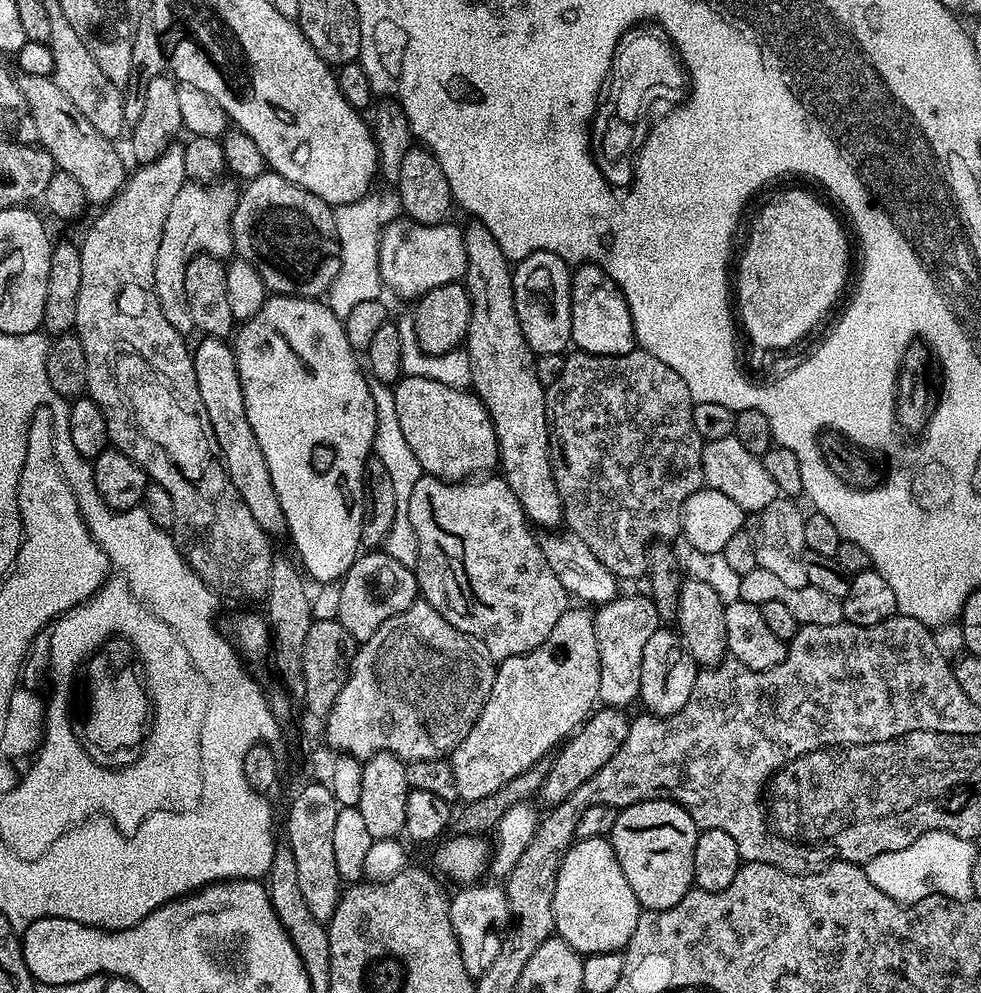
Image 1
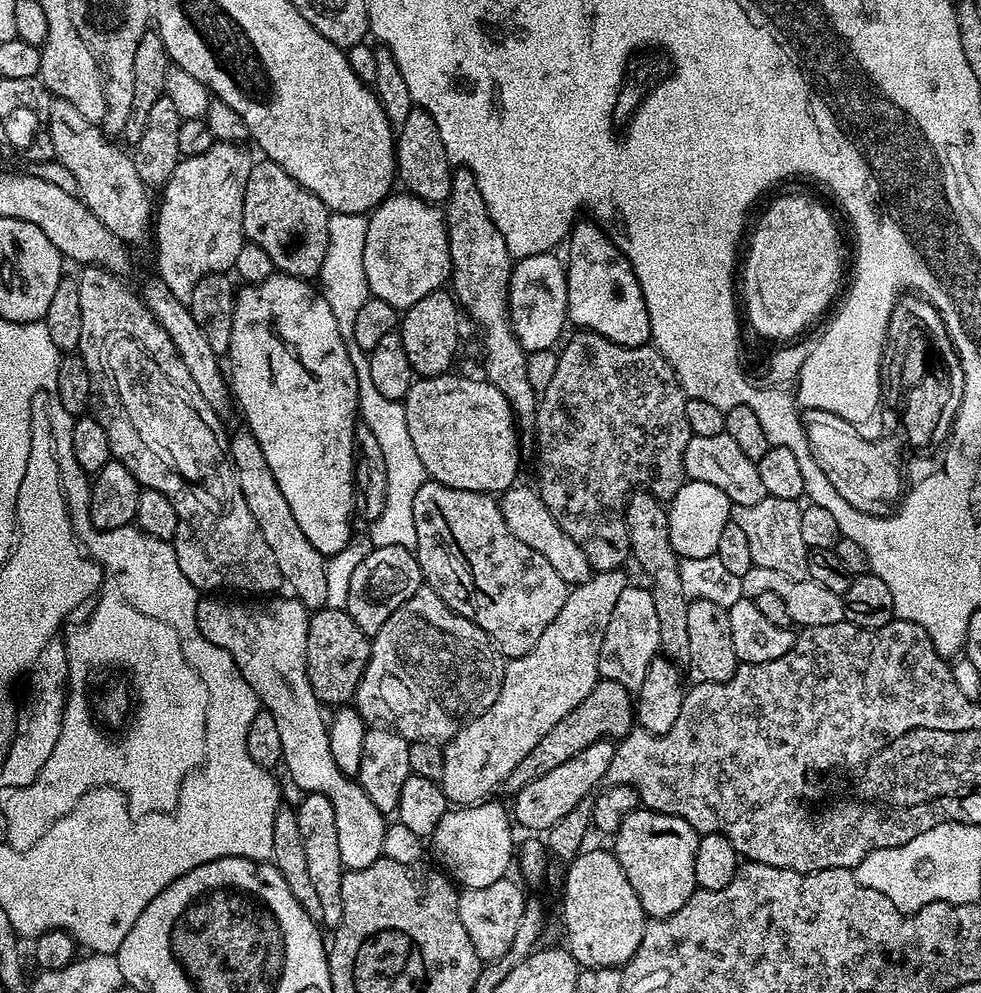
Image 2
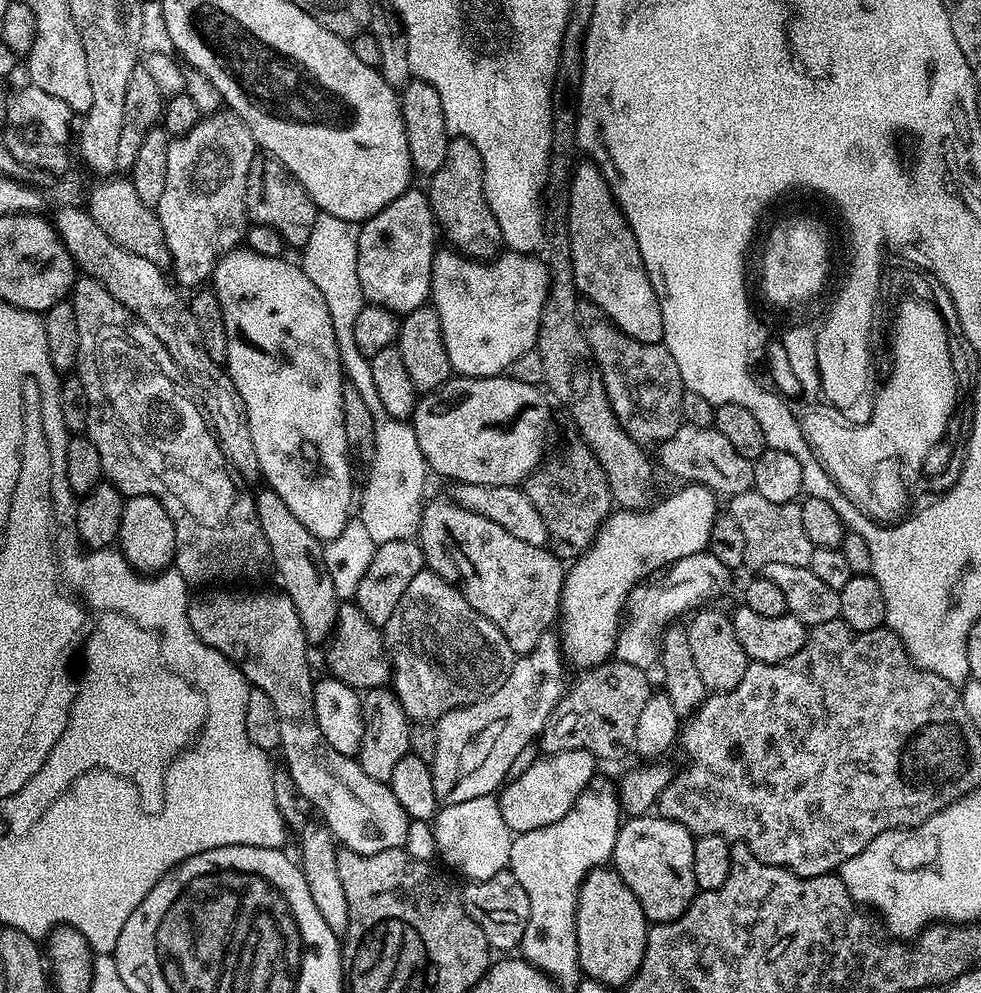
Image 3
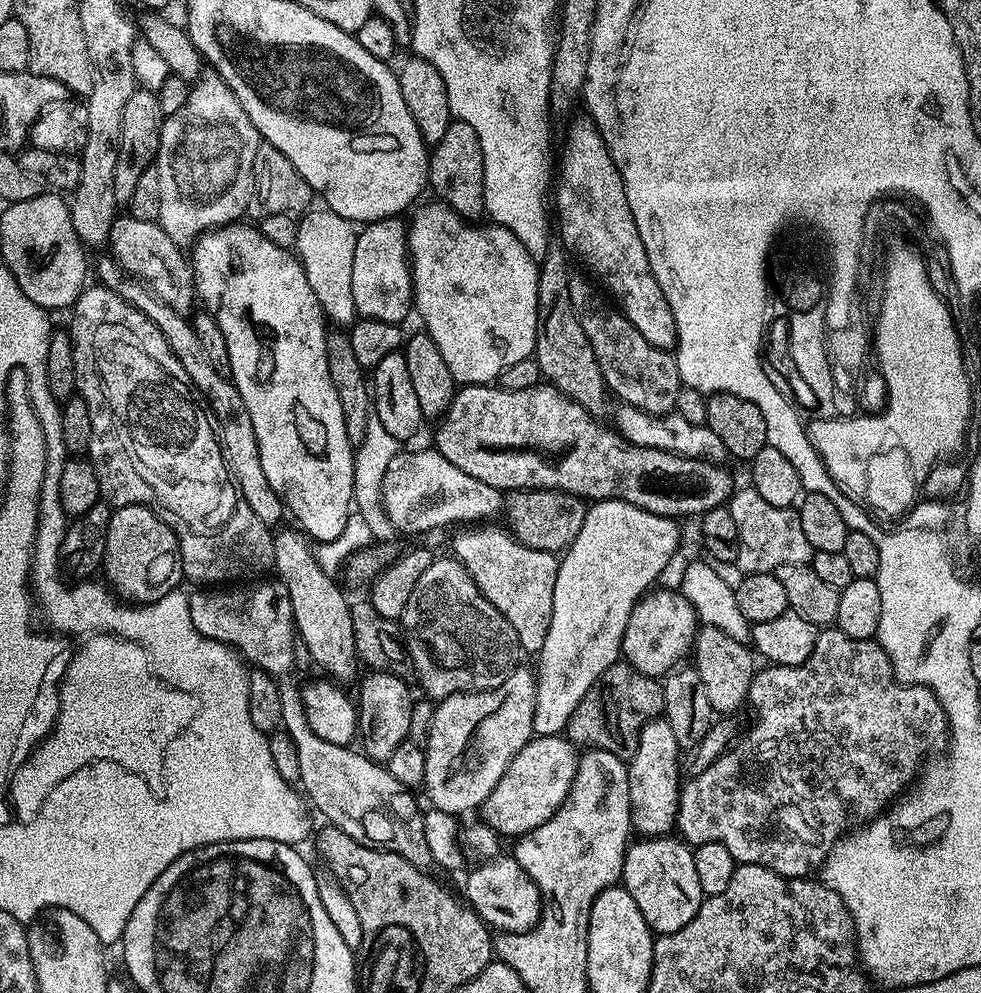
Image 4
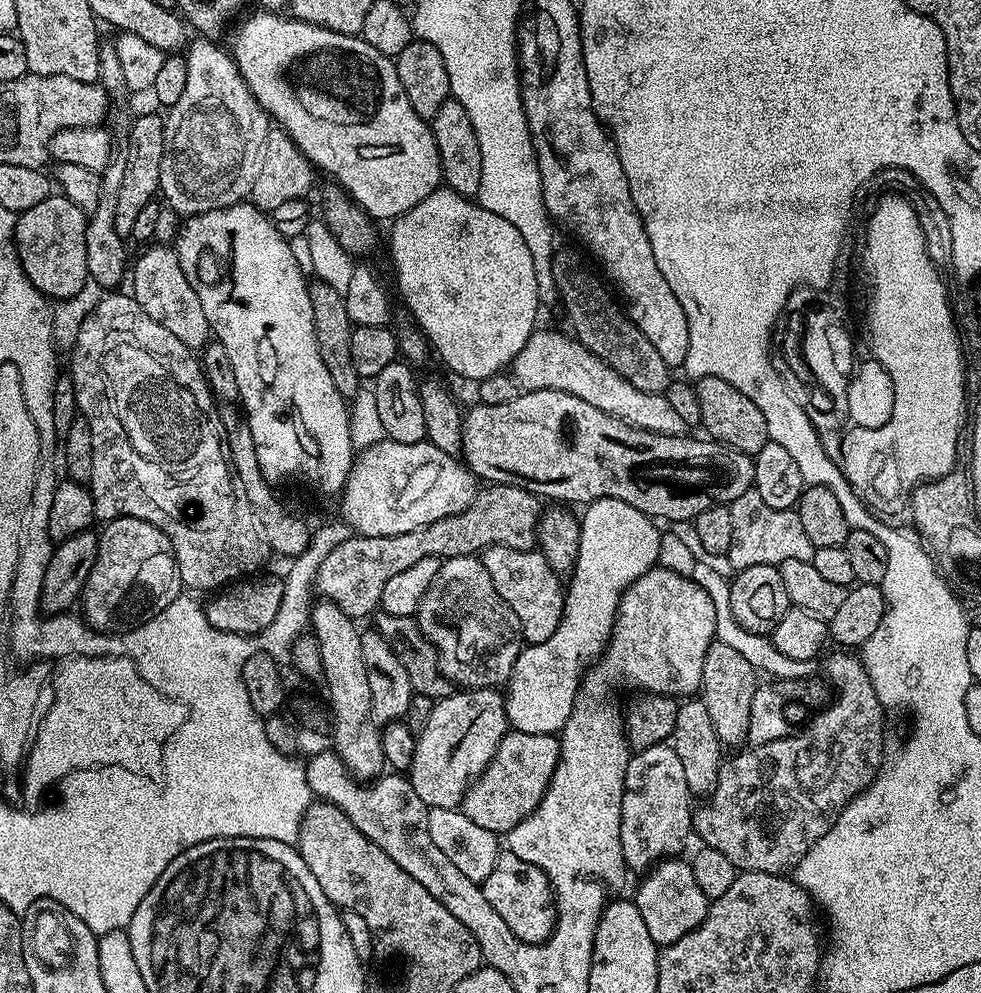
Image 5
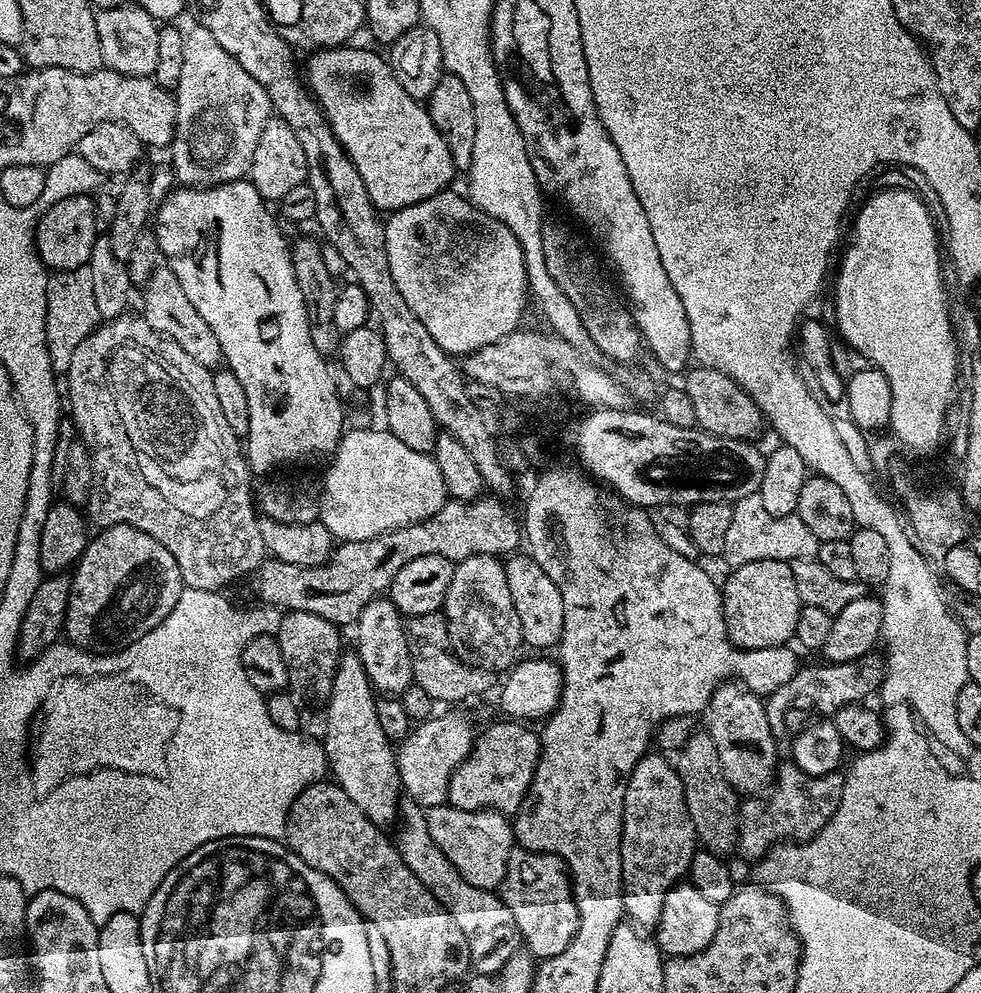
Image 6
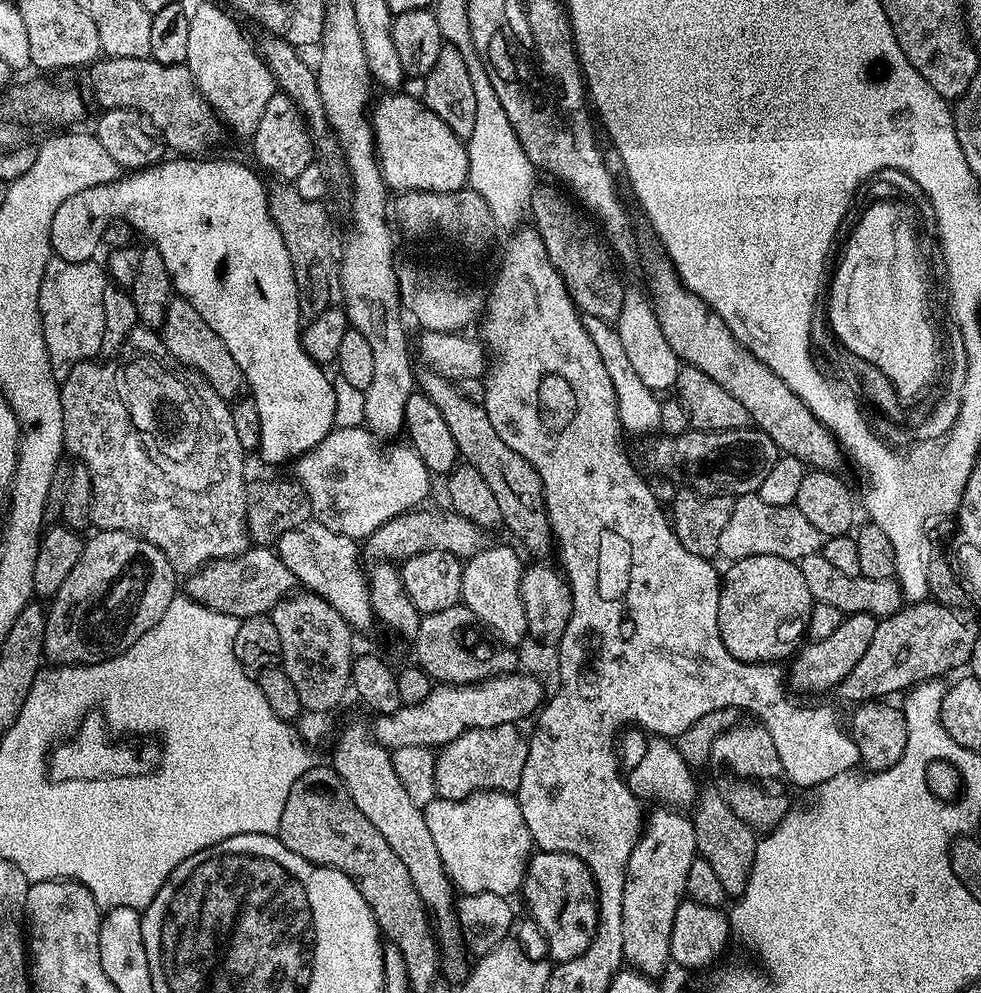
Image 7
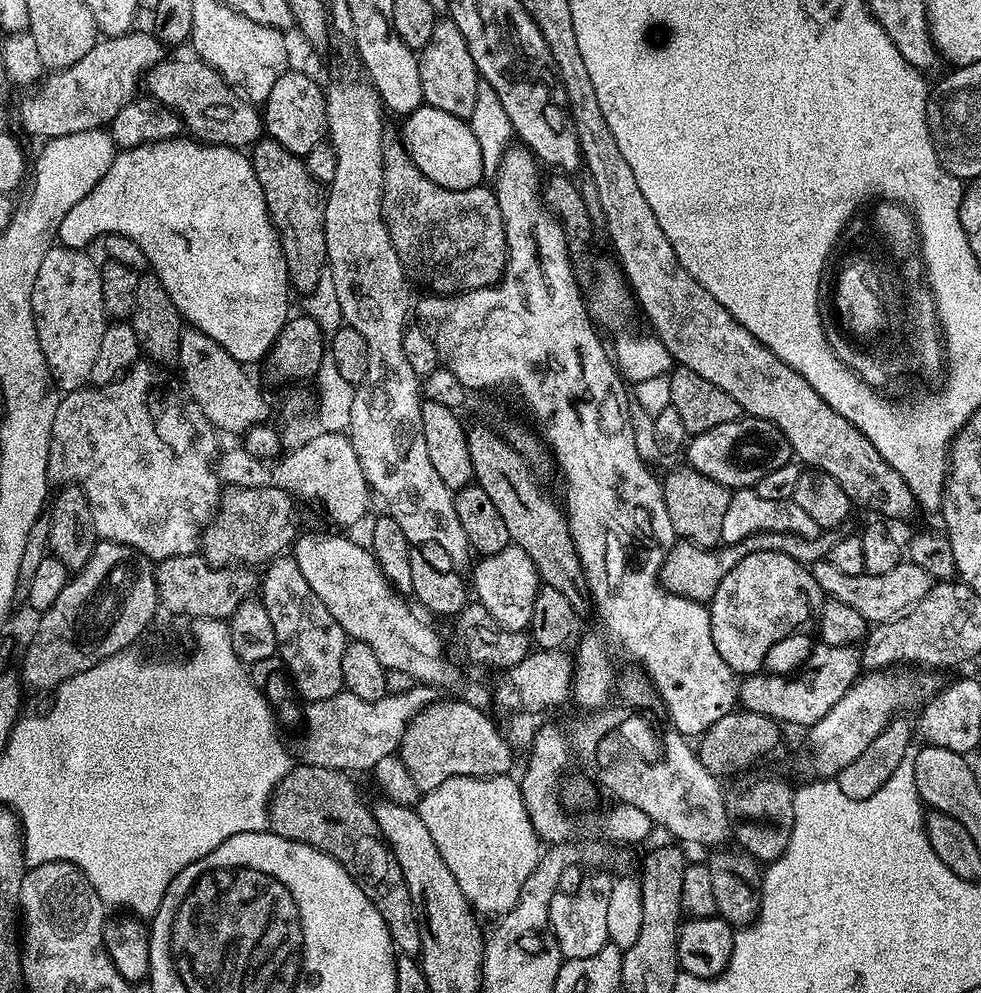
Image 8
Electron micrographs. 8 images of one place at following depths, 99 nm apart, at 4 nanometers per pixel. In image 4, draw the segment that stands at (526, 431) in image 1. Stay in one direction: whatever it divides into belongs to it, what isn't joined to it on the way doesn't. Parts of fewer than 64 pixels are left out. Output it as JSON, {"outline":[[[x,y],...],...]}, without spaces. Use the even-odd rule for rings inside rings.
{"outline":[[[453,119],[442,142],[436,144],[430,152],[428,182],[431,191],[436,191],[435,199],[451,207],[466,221],[476,222],[479,216],[485,215],[483,163],[482,142],[478,142],[474,126],[458,119]]]}

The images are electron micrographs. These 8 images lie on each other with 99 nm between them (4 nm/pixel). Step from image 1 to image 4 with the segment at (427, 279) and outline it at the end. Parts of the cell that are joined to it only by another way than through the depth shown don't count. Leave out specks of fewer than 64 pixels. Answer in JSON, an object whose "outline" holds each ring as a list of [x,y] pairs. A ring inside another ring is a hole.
{"outline":[[[403,219],[375,220],[361,227],[354,246],[351,289],[357,317],[403,325],[413,311],[412,269],[408,247],[409,225]]]}

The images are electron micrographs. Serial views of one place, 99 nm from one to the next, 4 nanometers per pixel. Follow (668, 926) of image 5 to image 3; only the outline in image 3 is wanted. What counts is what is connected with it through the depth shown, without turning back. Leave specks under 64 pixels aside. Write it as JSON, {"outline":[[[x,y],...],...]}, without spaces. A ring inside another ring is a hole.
{"outline":[[[656,814],[627,819],[612,851],[614,870],[630,886],[649,922],[677,920],[690,906],[698,889],[694,882],[695,837],[688,828]]]}

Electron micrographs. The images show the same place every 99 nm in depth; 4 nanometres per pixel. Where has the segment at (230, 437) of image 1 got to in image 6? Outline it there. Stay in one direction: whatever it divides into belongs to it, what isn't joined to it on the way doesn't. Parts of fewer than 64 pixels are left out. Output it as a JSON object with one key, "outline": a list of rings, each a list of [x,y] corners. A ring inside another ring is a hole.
{"outline":[[[345,651],[334,674],[332,695],[326,701],[328,717],[324,720],[322,735],[324,753],[331,779],[346,790],[346,794],[350,794],[350,802],[354,802],[354,806],[358,806],[370,822],[388,826],[392,819],[392,822],[397,819],[402,789],[396,765],[396,748],[388,739],[386,730],[382,730],[382,722],[378,722],[377,703],[377,693],[360,657],[355,651]]]}

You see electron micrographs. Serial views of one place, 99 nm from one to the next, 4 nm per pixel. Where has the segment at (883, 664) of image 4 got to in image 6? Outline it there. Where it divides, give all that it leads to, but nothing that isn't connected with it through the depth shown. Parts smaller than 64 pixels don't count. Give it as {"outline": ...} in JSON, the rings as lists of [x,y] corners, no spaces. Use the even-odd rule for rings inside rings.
{"outline":[[[781,763],[766,798],[748,798],[739,805],[739,855],[759,861],[781,842],[803,842],[818,835],[838,808],[844,776],[811,776],[794,763]]]}

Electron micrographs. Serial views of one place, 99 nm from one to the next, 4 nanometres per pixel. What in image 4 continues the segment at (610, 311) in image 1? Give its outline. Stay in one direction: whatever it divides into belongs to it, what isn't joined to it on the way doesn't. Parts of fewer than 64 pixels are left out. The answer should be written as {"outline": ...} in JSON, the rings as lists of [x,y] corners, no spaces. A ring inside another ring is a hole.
{"outline":[[[583,119],[569,126],[568,145],[560,152],[560,185],[556,188],[559,239],[609,293],[612,291],[620,299],[620,311],[632,323],[634,330],[650,342],[650,346],[675,349],[674,314],[670,310],[670,302],[666,302],[666,294],[662,294],[662,286],[658,286],[650,270],[650,258],[646,258],[642,234],[638,234],[634,214],[630,214],[630,202],[626,202],[622,174],[618,174],[618,166],[614,166],[610,150],[606,150],[606,142],[602,142],[596,125],[591,119]]]}

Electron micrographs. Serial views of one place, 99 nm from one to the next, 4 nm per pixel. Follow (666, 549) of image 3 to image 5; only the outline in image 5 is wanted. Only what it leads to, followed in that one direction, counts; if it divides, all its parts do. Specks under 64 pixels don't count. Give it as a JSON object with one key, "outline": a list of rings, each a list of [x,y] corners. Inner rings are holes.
{"outline":[[[604,496],[583,509],[580,516],[579,552],[564,598],[563,618],[558,630],[546,642],[525,645],[515,660],[505,689],[505,708],[509,727],[524,734],[557,735],[564,728],[580,691],[584,673],[601,658],[612,636],[613,622],[620,607],[621,595],[634,581],[658,562],[661,531],[657,523],[628,502]]]}

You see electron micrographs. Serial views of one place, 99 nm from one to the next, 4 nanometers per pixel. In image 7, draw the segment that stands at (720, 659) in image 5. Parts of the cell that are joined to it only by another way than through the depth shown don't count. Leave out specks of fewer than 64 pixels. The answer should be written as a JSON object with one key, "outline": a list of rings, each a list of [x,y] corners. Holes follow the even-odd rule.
{"outline":[[[743,723],[722,733],[712,744],[707,767],[712,768],[716,779],[715,791],[757,833],[767,834],[777,828],[788,812],[790,785],[784,778],[778,750],[774,750],[774,738],[759,723]]]}

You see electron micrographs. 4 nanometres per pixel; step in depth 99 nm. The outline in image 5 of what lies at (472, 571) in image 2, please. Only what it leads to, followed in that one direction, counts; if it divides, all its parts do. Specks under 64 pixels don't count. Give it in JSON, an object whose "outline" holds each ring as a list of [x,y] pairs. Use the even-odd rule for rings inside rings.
{"outline":[[[495,544],[484,549],[482,559],[486,566],[486,574],[490,574],[490,582],[494,582],[494,590],[498,590],[498,594],[506,602],[506,606],[510,606],[510,610],[514,610],[514,614],[518,614],[518,622],[524,632],[525,641],[529,645],[546,642],[558,630],[559,622],[563,618],[566,588],[562,582],[560,585],[561,577],[552,569],[544,553],[539,550],[531,552],[510,550],[510,546]]]}

